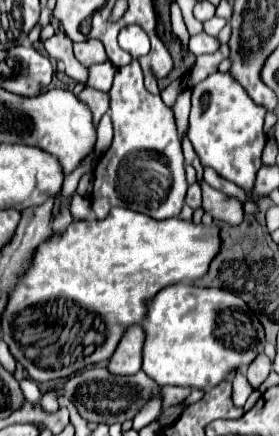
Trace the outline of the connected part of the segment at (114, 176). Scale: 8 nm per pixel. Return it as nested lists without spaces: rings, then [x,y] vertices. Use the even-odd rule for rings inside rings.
[[[137,60],[116,70],[110,90],[110,116],[114,124],[114,142],[94,168],[94,216],[102,220],[114,206],[130,208],[156,220],[178,216],[184,206],[188,184],[174,110],[166,106],[160,96],[144,88]]]

